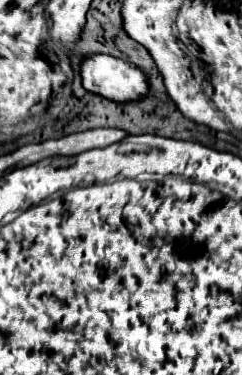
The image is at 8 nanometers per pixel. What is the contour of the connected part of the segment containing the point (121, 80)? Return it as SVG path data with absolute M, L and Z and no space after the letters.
M93 55L81 67L85 89L111 97L115 101L129 101L147 91L147 79L135 65L107 55Z

